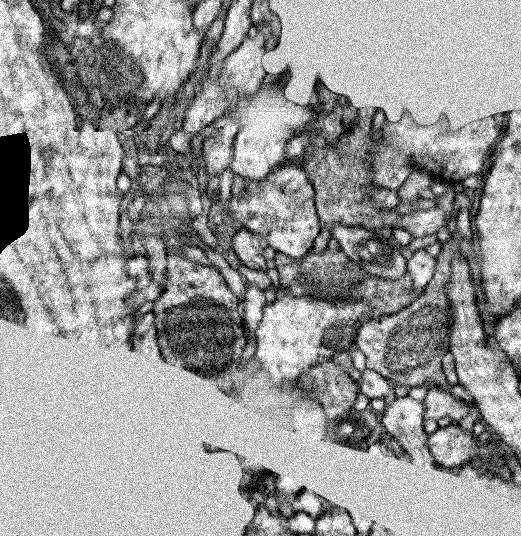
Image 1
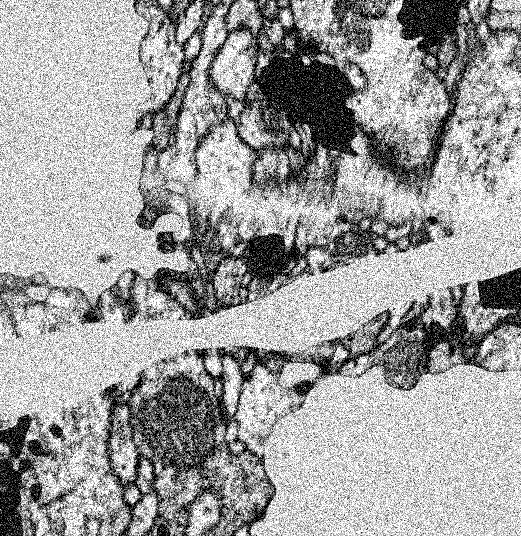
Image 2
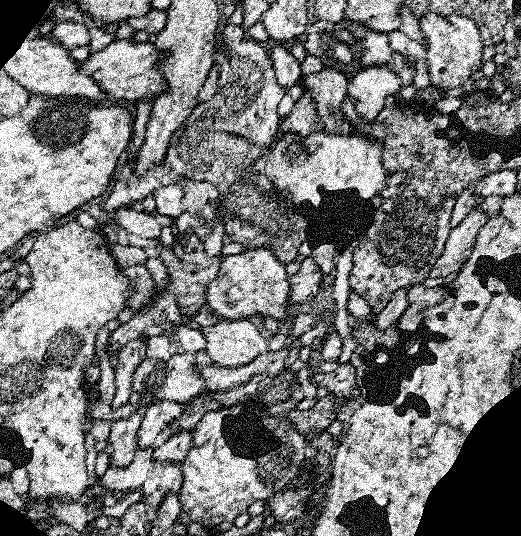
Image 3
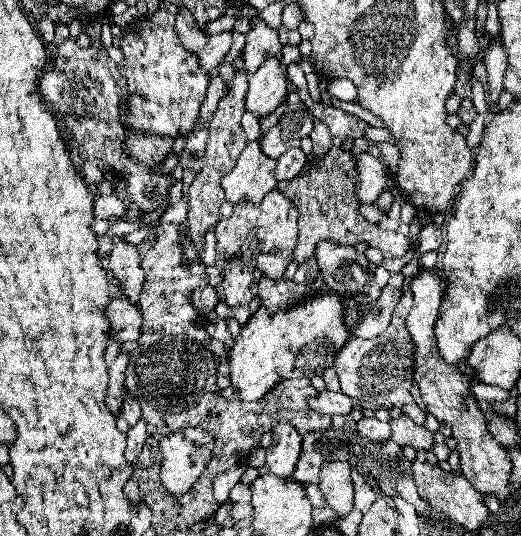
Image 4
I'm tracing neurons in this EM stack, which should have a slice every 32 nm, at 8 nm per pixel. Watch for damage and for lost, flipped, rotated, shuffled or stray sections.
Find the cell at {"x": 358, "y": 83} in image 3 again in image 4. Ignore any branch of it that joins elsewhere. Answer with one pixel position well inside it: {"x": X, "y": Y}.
{"x": 283, "y": 454}

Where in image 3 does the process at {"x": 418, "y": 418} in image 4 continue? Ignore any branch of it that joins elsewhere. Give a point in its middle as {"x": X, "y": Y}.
{"x": 241, "y": 89}

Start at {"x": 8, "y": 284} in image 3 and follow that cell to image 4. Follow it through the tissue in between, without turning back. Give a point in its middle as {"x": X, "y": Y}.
{"x": 468, "y": 112}

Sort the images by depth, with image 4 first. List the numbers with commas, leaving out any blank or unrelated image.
4, 2, 1, 3

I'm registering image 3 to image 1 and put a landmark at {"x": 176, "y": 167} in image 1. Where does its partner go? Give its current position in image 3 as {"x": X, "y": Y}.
{"x": 311, "y": 378}

